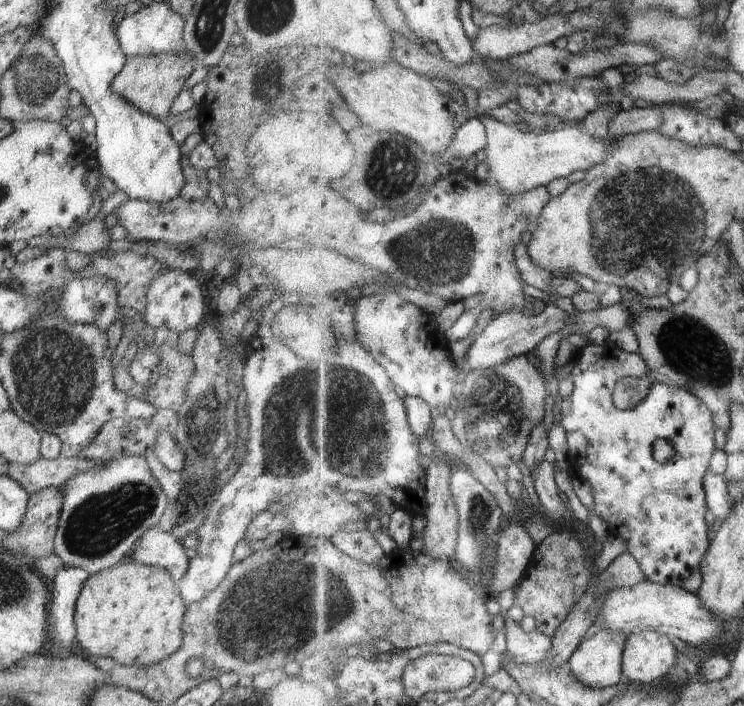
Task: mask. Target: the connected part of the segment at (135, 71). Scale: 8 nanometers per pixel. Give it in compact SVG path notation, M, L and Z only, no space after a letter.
M190 51L126 57L125 65L120 74L117 74L112 81L111 89L131 105L137 106L142 112L165 121L174 99L184 88L187 78L195 69L195 65L196 58Z

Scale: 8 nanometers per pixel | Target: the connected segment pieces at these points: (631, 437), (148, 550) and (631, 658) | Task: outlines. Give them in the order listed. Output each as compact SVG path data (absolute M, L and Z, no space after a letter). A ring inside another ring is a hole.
M594 342L588 343L588 345L581 350L580 356L575 359L575 367L572 373L574 380L573 393L567 399L564 399L562 404L557 407L557 410L561 412L562 424L568 432L568 442L572 444L569 448L568 454L568 468L572 472L579 472L586 480L592 485L592 492L594 492L594 498L596 507L593 514L599 515L603 520L619 528L619 534L626 541L628 541L628 550L638 559L638 562L642 565L646 576L651 581L660 584L669 585L682 585L686 582L686 578L690 578L694 574L694 570L698 570L698 566L703 564L705 556L711 549L710 533L711 526L708 526L708 510L711 510L709 505L708 494L705 485L705 478L709 474L713 456L717 452L716 449L716 427L715 420L710 410L710 407L702 402L702 399L695 395L690 389L687 388L674 388L670 384L662 384L662 382L656 382L652 386L652 394L634 410L620 410L616 404L614 404L614 392L616 392L616 386L618 386L618 380L620 378L646 378L648 376L648 361L645 355L640 353L631 353L630 351L618 352L610 350L610 346L597 345ZM658 438L670 438L674 444L676 444L676 452L678 454L674 456L672 462L668 464L660 464L656 458L654 458L654 444Z
M158 525L149 528L134 546L129 559L143 565L154 565L165 568L175 583L186 574L189 558L186 555L186 548L182 545L182 541L168 531L161 530Z
M654 631L628 636L624 657L626 680L648 686L659 679L666 679L679 661L679 651L672 639L670 635Z

